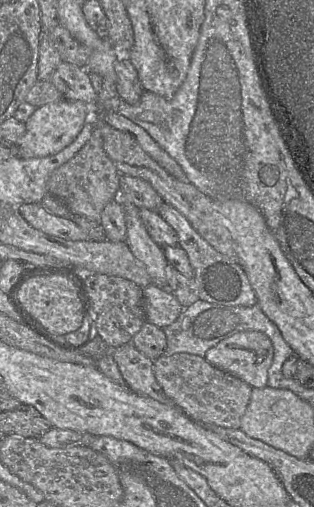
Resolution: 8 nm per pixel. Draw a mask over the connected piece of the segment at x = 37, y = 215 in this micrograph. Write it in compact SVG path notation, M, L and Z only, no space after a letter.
M23 203L16 208L32 227L48 235L73 241L89 239L87 233L72 218L54 215L40 203Z

